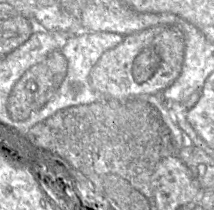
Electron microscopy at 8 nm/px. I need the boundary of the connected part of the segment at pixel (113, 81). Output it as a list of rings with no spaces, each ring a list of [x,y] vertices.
[[[158,25],[124,37],[115,48],[102,54],[90,72],[90,84],[103,99],[134,99],[139,96],[161,95],[181,74],[185,55],[182,31],[173,25]]]

